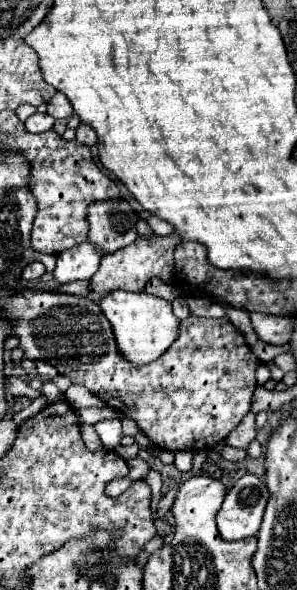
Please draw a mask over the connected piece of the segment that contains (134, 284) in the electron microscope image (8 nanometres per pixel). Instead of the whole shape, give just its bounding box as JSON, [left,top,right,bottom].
[89,233,179,301]

